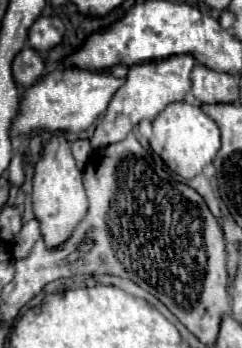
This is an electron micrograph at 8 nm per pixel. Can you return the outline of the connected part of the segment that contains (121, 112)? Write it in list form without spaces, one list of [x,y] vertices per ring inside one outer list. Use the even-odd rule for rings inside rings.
[[[169,56],[165,60],[157,62],[143,62],[129,68],[127,82],[117,90],[113,96],[113,102],[109,104],[103,120],[97,124],[97,130],[91,138],[91,148],[99,150],[109,144],[121,142],[127,138],[127,134],[141,122],[141,120],[155,120],[161,110],[165,110],[169,104],[179,102],[185,98],[185,94],[191,92],[191,70],[195,66],[193,56]]]

